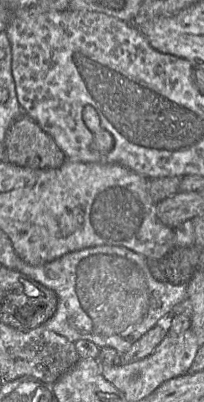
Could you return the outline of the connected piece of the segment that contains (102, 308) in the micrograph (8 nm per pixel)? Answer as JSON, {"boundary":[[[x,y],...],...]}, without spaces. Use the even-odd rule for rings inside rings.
{"boundary":[[[101,245],[68,253],[41,266],[22,262],[22,266],[16,269],[57,294],[56,313],[43,324],[47,329],[74,343],[78,340],[88,340],[99,348],[113,348],[123,355],[136,341],[162,322],[166,316],[171,315],[177,304],[187,299],[188,284],[172,285],[168,281],[157,281],[151,275],[146,260],[146,257],[128,248]]]}

